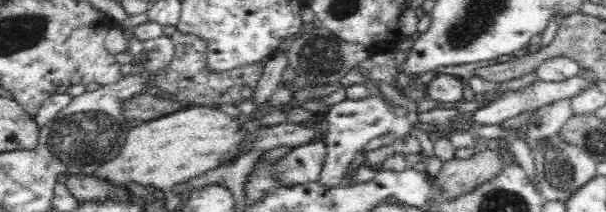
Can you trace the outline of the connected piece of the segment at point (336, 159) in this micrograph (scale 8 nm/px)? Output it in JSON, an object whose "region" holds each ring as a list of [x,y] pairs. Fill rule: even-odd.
{"region":[[[368,95],[366,99],[356,102],[345,99],[327,109],[326,120],[328,129],[324,135],[326,145],[326,158],[318,182],[327,188],[343,186],[344,179],[354,155],[367,145],[371,139],[375,139],[391,130],[391,125],[396,119],[390,111],[391,102],[384,97]]]}

